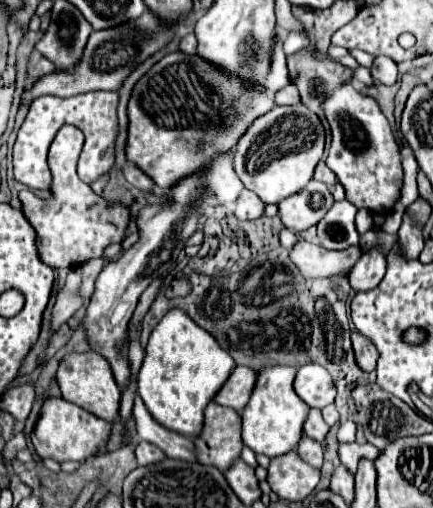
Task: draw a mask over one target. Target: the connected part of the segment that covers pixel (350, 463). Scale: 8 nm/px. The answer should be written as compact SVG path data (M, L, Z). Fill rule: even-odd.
M341 443L339 445L339 457L341 457L341 465L347 467L351 473L357 471L357 463L361 457L369 457L369 459L377 459L379 457L379 449L373 447L371 443L359 445L359 443Z

